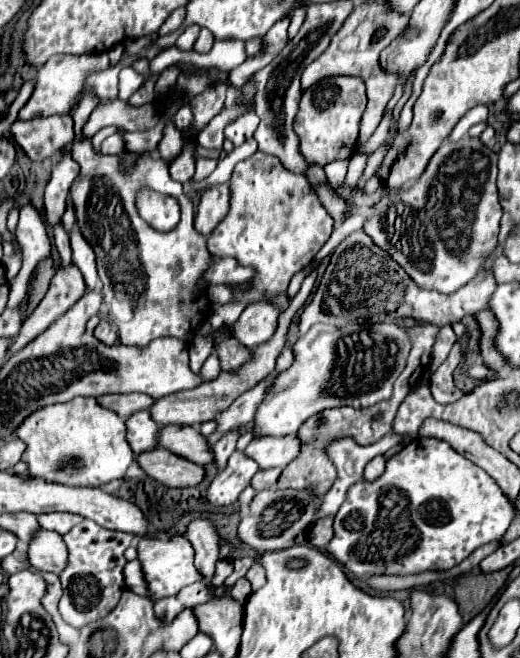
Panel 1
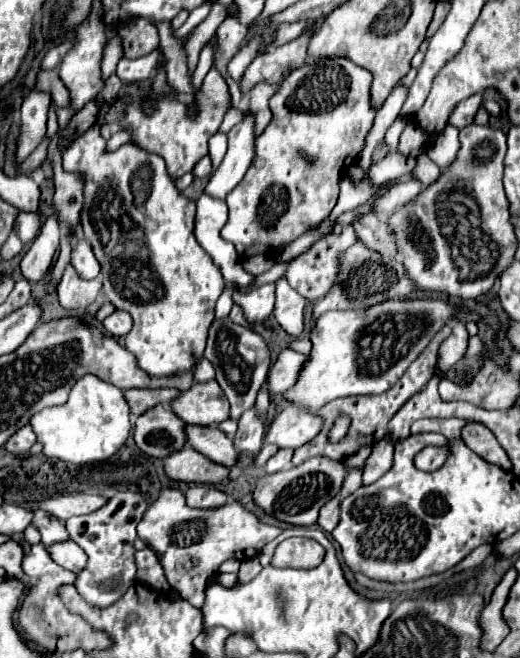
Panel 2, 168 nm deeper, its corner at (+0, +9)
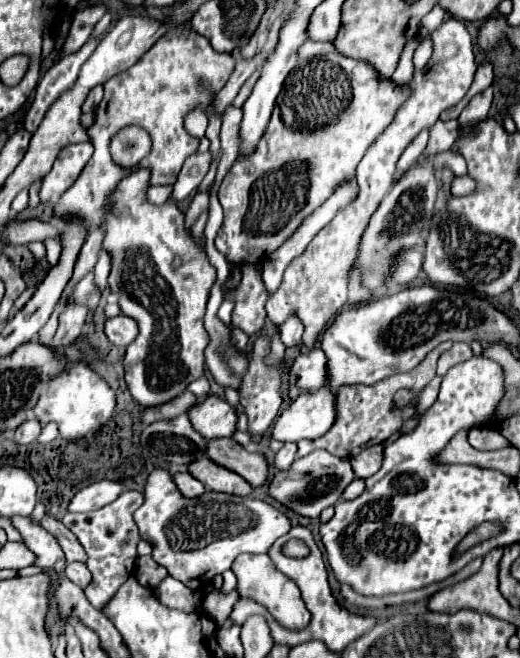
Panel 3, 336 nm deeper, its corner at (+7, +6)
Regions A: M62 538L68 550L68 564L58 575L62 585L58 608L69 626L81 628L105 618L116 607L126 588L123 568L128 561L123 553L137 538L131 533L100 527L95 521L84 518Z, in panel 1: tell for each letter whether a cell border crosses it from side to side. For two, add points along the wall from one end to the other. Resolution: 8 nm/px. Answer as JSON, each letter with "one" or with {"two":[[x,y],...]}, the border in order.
{"A":"one"}

